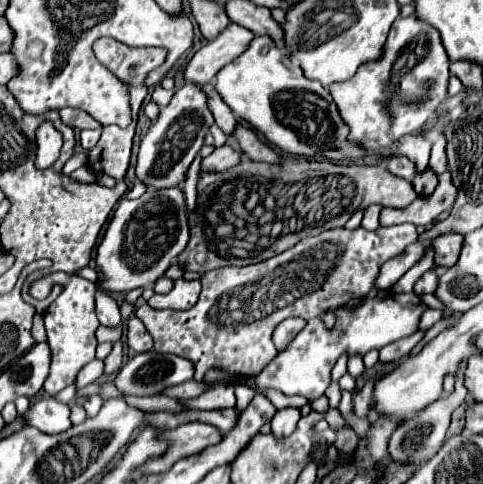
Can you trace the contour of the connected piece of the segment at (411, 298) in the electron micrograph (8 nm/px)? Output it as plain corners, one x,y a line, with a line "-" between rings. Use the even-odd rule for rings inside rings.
394,293
379,299
367,299
361,307
357,307
357,301
351,301
337,313
337,325
335,329
327,329
321,319
307,321
307,327
291,341
291,345
281,351
257,377
233,377
225,371
209,371
205,381
213,383
225,377
235,379
237,383
249,385
253,389
279,389
285,395
303,395
309,401
321,397
325,389
331,383
331,369
335,361
347,351
349,355
365,355
371,349
383,349
385,345
399,341
403,337
409,337
419,329
421,313
427,311
427,305
414,293

